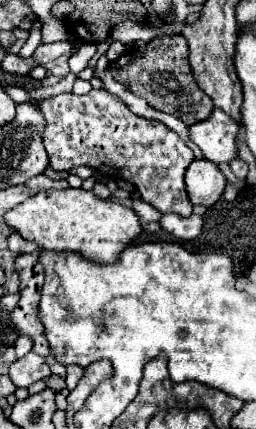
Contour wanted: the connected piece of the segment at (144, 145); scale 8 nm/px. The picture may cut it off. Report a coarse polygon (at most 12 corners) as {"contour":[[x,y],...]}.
{"contour":[[108,90],[42,100],[54,170],[134,184],[192,214],[194,154]]}

